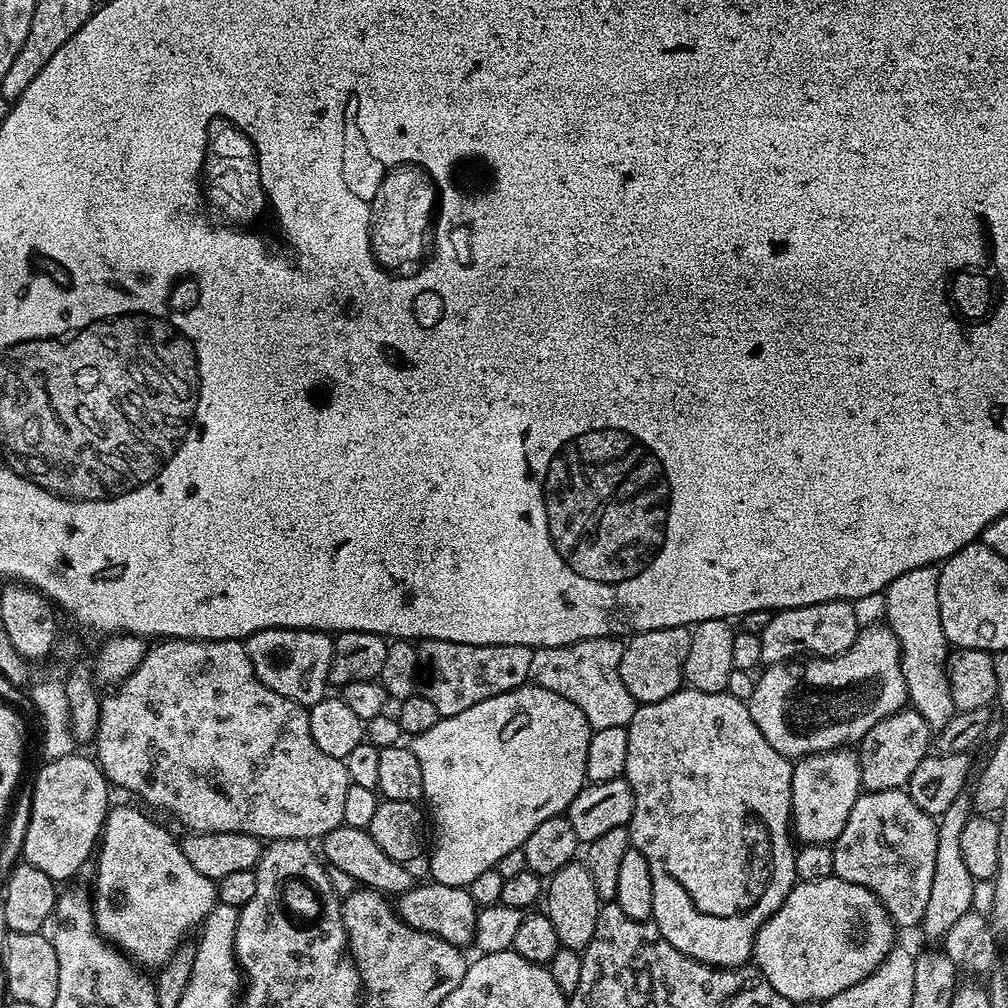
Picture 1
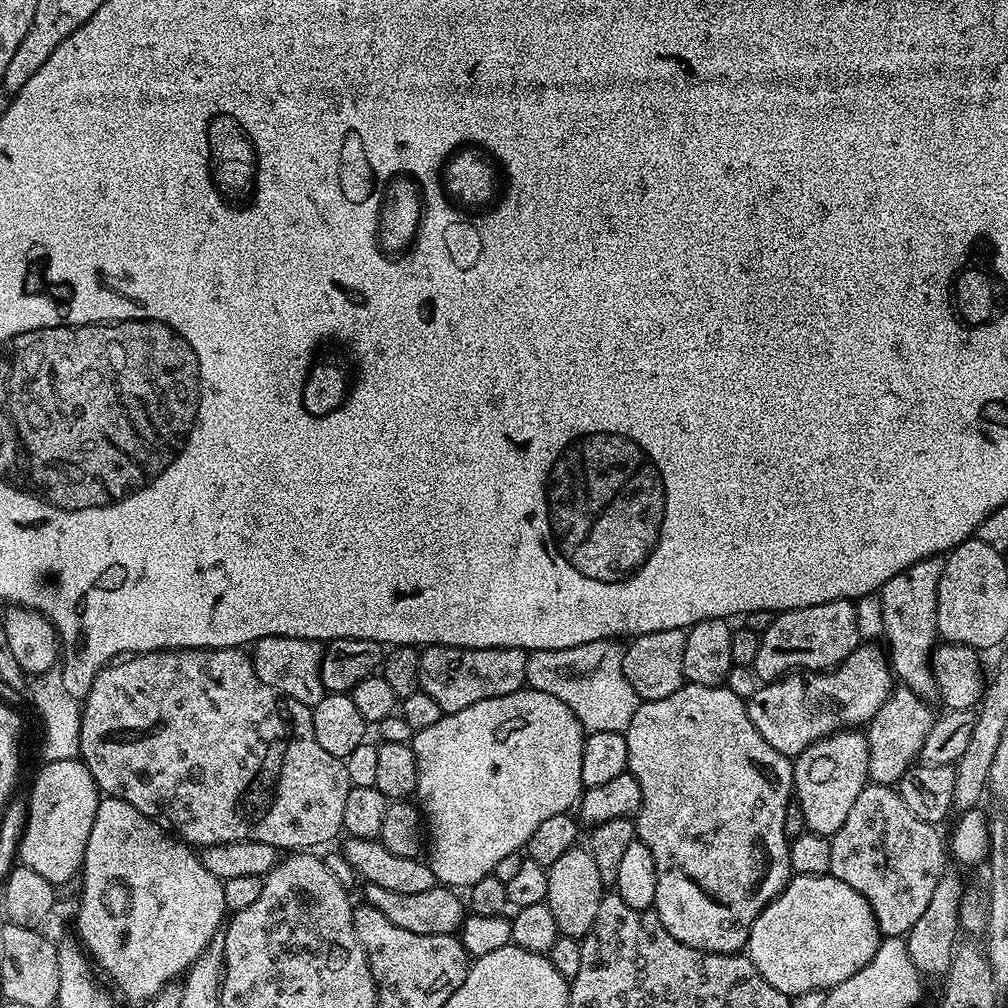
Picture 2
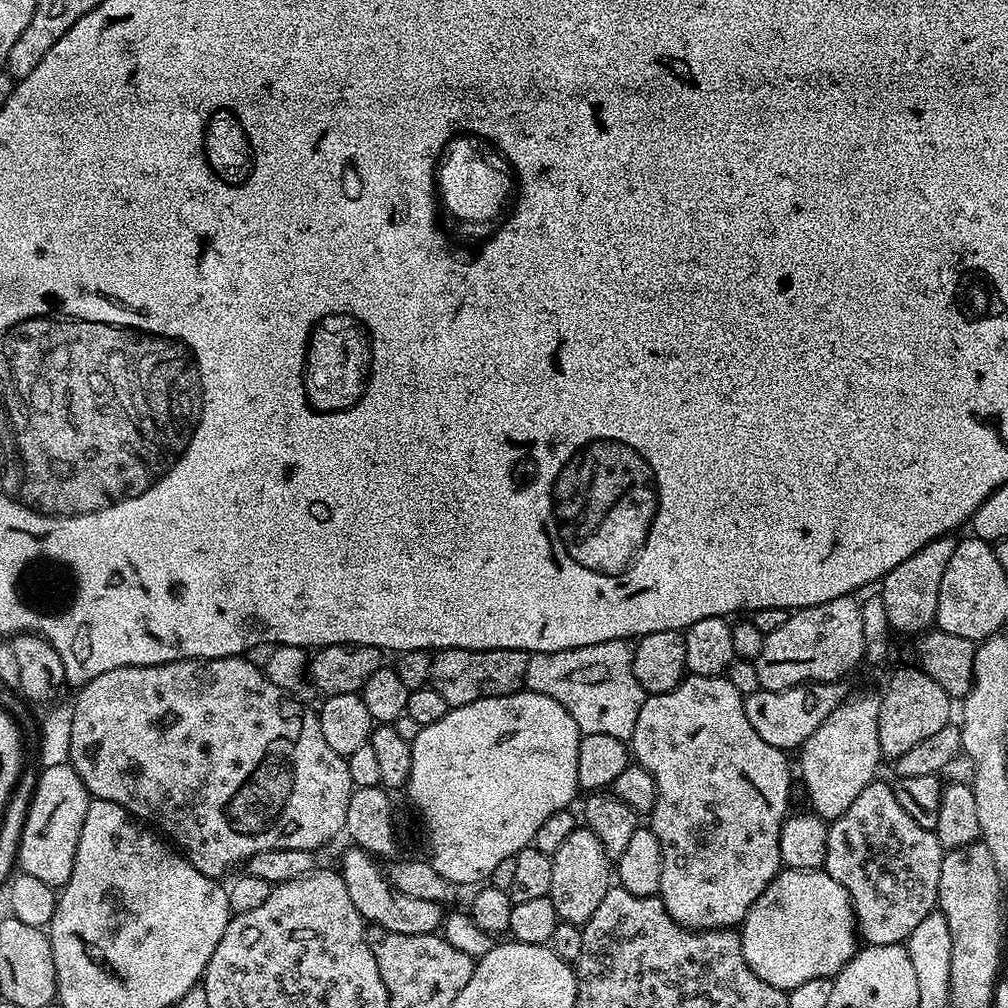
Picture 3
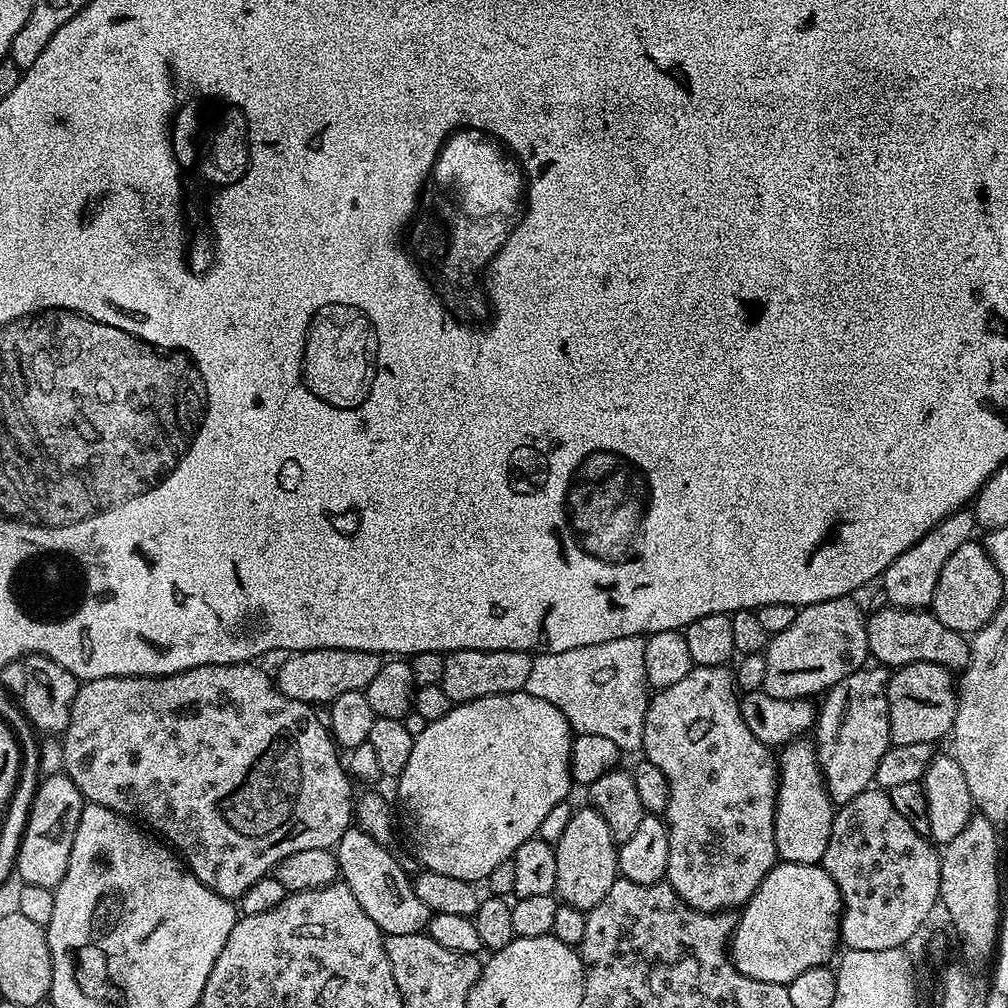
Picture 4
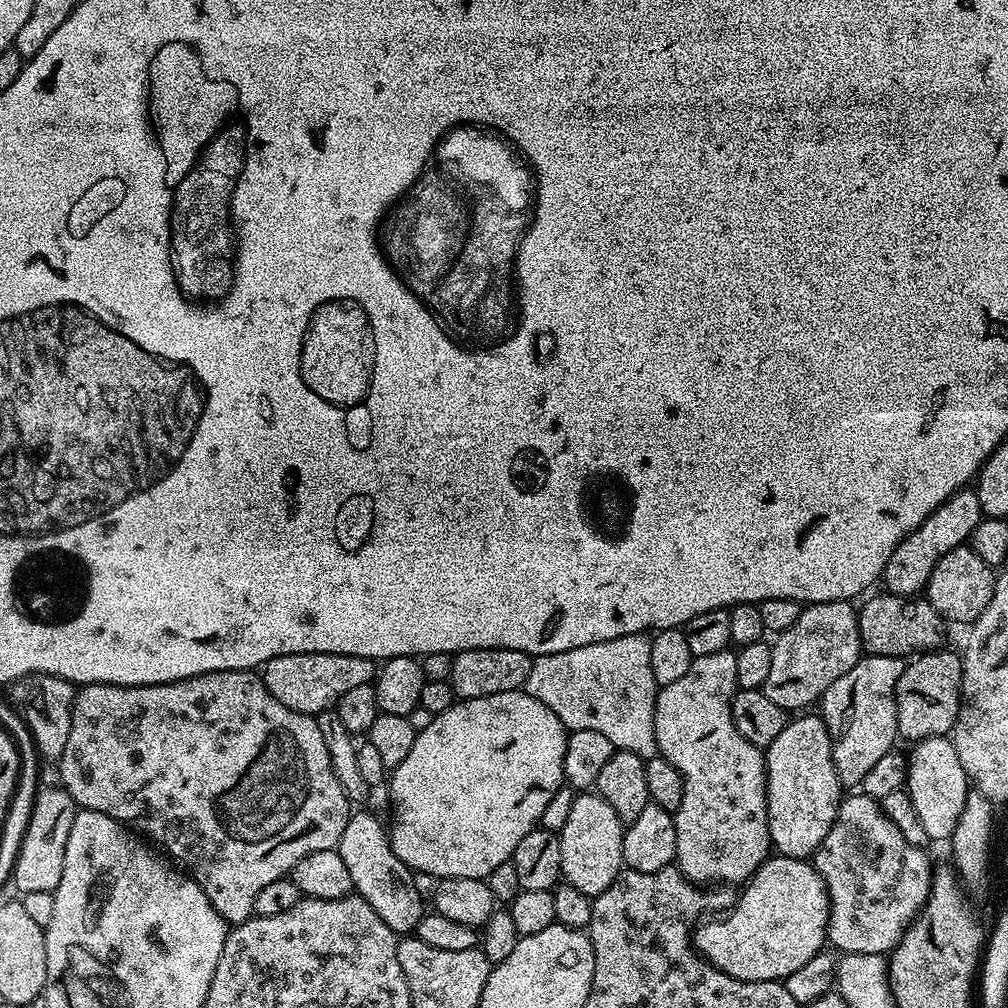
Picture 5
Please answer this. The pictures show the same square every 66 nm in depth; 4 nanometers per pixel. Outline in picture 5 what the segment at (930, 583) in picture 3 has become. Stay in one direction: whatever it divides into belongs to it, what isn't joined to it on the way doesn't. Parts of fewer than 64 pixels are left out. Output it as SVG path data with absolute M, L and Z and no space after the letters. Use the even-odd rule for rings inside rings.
M965 486L955 492L938 510L934 510L922 523L910 533L890 554L884 567L882 584L894 596L915 596L923 593L928 587L930 574L934 574L934 566L938 566L938 558L942 554L950 554L950 550L961 547L971 537L974 526L978 526L984 516L982 506L978 502L978 494L971 487Z

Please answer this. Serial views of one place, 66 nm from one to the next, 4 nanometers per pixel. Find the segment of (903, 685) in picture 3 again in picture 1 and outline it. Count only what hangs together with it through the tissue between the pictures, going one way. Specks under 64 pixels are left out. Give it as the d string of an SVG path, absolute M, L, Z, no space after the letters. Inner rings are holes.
M905 706L892 716L882 718L882 722L871 728L858 744L860 769L864 775L863 787L870 792L904 788L910 782L910 774L914 774L918 762L929 755L933 740L933 728L911 706Z

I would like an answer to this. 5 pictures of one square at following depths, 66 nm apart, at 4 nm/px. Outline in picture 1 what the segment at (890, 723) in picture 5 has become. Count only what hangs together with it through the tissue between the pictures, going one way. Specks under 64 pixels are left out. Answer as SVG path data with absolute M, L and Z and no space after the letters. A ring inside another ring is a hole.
M835 748L797 759L792 764L790 817L795 839L804 844L831 845L836 841L846 826L846 818L850 818L850 810L854 810L854 802L861 794L863 783L859 755L848 748Z

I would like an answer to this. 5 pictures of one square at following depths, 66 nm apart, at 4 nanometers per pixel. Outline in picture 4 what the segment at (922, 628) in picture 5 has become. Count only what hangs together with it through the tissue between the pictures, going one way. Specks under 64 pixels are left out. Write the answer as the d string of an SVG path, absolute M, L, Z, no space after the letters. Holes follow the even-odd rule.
M883 606L867 617L866 638L869 657L877 665L895 670L904 664L914 662L934 662L949 670L963 670L970 658L970 644L965 633L950 630L942 626L936 615L930 610L911 608L893 608Z

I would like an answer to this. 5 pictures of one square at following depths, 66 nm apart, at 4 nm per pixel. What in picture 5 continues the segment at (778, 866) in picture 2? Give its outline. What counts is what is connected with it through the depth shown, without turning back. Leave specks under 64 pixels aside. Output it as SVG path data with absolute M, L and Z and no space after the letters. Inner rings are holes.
M725 650L693 659L682 678L663 685L656 694L654 738L656 751L678 770L684 780L682 802L673 815L676 835L675 867L697 886L740 886L769 859L773 851L768 833L766 806L766 766L764 752L738 734L732 717L732 697L736 695L736 652Z

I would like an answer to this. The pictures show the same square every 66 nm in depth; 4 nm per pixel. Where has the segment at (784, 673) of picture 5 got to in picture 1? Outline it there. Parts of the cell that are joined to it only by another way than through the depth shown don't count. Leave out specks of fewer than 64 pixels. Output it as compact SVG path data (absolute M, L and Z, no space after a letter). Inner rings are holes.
M847 600L818 602L814 606L779 609L770 618L770 626L759 632L762 661L765 665L783 664L797 658L837 656L852 645L862 627L855 620L852 604Z

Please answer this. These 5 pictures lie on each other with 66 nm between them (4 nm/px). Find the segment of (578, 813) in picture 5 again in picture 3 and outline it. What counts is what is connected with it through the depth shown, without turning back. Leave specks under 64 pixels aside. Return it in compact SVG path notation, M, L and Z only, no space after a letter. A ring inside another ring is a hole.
M578 826L558 846L558 850L551 853L554 866L554 878L550 881L549 898L554 902L554 910L565 924L582 926L598 910L598 902L606 898L610 887L610 861L604 855L598 838L586 826Z

